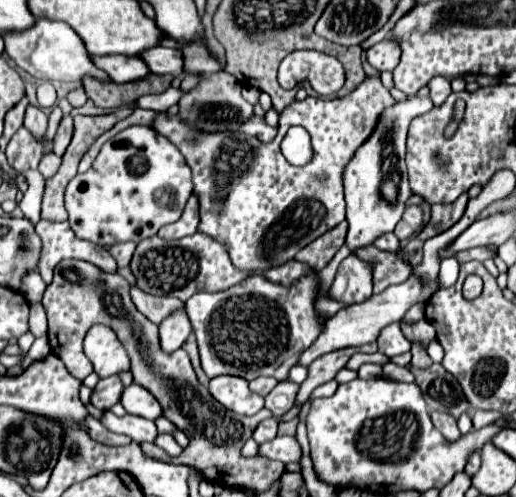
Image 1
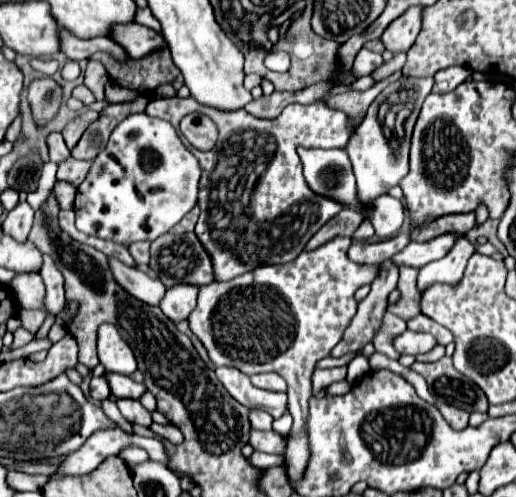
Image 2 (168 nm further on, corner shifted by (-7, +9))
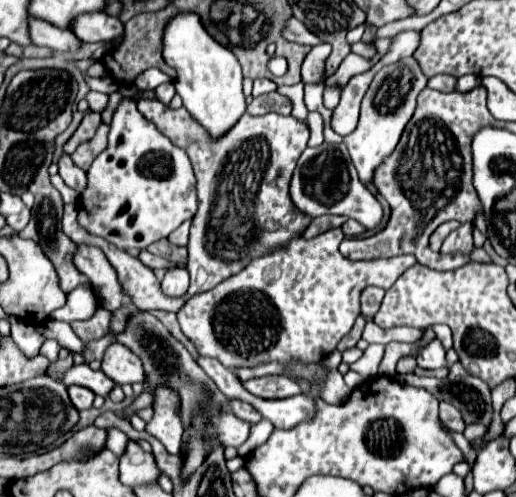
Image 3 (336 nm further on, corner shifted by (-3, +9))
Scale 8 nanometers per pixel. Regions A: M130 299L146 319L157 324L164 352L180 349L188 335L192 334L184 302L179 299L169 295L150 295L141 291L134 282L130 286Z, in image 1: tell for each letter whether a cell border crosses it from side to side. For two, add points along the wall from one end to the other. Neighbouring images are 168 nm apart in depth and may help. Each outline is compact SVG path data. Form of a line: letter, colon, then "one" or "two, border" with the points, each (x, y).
A: two, border (183, 306), (174, 309), (157, 325)

